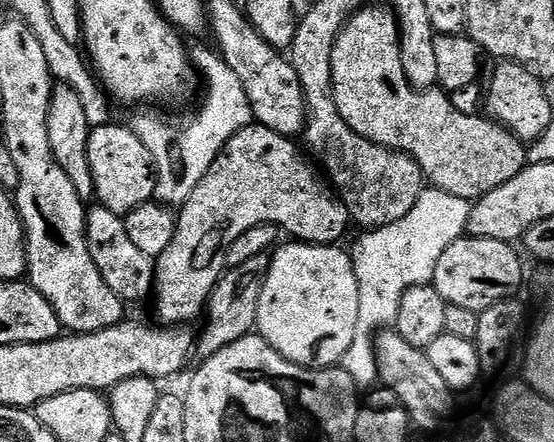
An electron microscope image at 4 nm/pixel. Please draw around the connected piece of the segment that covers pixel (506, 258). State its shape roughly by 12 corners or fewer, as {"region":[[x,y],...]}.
{"region":[[460,238],[431,286],[477,313],[513,298],[524,263],[511,243]]}

